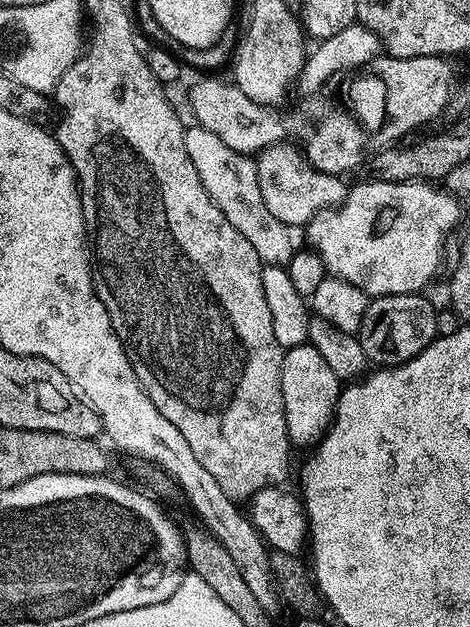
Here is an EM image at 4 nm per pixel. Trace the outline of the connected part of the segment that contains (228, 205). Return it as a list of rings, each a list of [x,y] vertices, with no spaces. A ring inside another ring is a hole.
[[[197,125],[189,126],[184,132],[184,138],[187,154],[198,170],[202,185],[218,203],[226,219],[249,240],[250,247],[258,253],[261,264],[286,267],[296,252],[291,235],[293,232],[267,208],[260,191],[255,160],[247,154],[236,152],[218,135]]]

